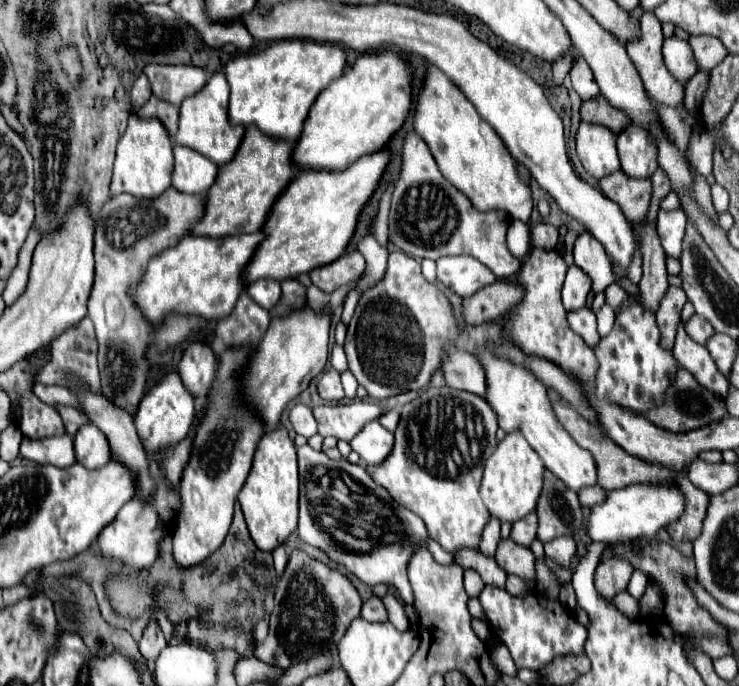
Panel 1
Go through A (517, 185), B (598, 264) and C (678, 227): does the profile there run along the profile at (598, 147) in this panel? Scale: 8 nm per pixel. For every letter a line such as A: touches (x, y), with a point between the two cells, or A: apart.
A: apart
B: apart
C: apart

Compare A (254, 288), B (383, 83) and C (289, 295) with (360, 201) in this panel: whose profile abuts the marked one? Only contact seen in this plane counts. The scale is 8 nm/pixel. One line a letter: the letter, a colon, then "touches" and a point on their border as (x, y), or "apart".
A: touches (265, 277)
B: touches (342, 168)
C: touches (287, 279)

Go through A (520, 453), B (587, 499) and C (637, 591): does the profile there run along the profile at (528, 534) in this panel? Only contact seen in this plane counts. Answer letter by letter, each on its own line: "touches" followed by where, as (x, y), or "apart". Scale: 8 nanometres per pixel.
A: touches (523, 517)
B: apart
C: apart

